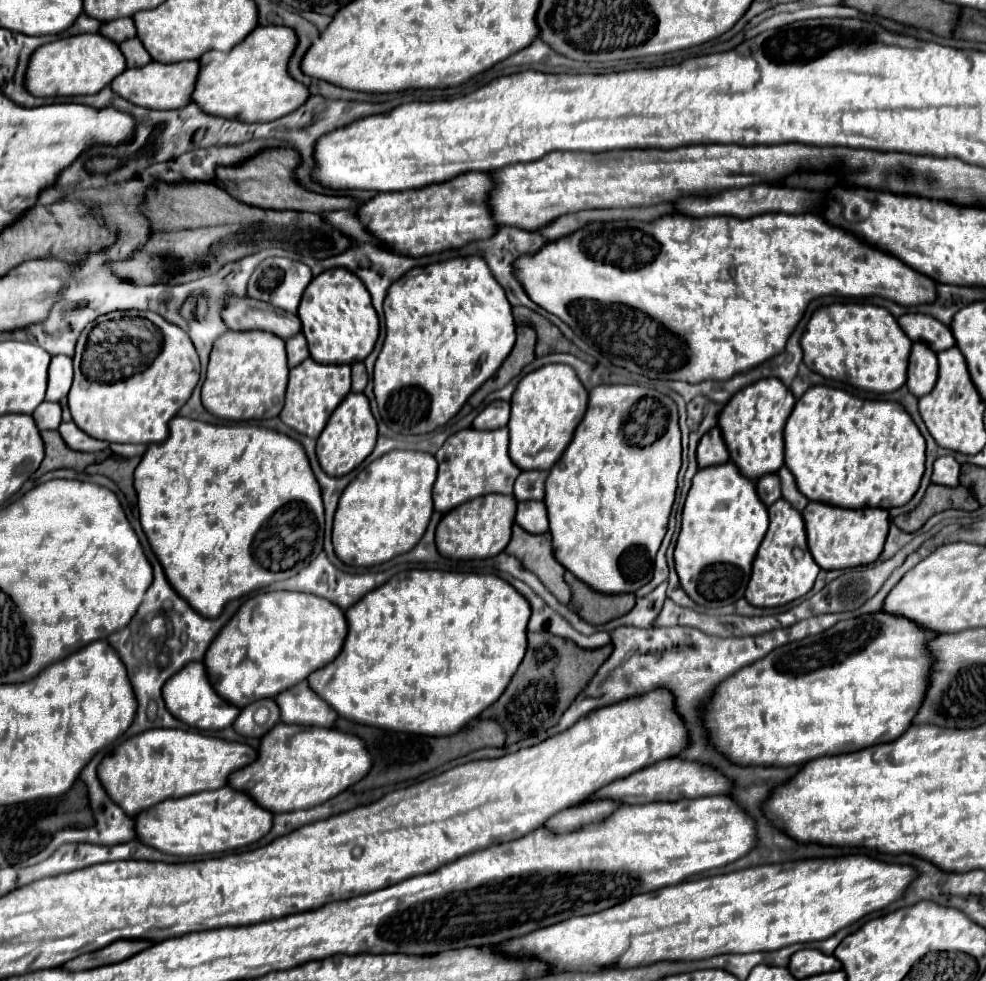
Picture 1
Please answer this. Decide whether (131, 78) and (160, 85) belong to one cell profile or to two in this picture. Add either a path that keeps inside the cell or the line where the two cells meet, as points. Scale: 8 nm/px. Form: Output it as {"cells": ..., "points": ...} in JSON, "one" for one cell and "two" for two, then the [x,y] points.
{"cells":"one","points":[[146,81]]}

